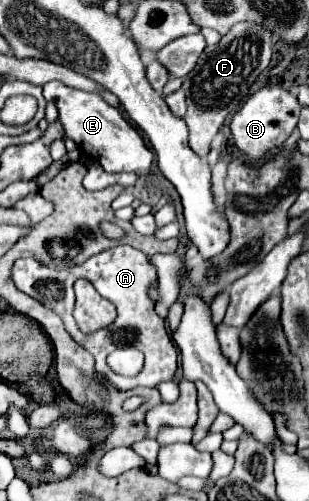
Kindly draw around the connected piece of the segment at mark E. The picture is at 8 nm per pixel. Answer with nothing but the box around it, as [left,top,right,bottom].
[43,81,153,177]

